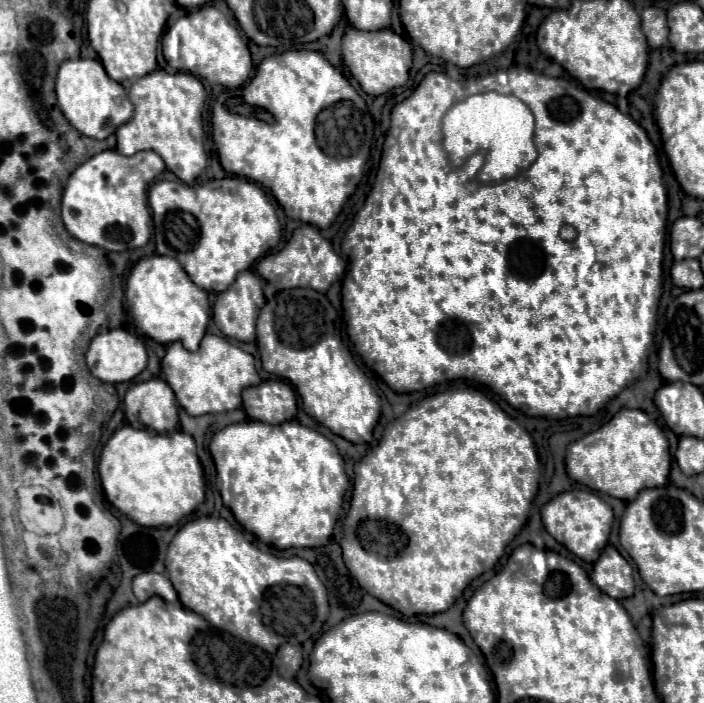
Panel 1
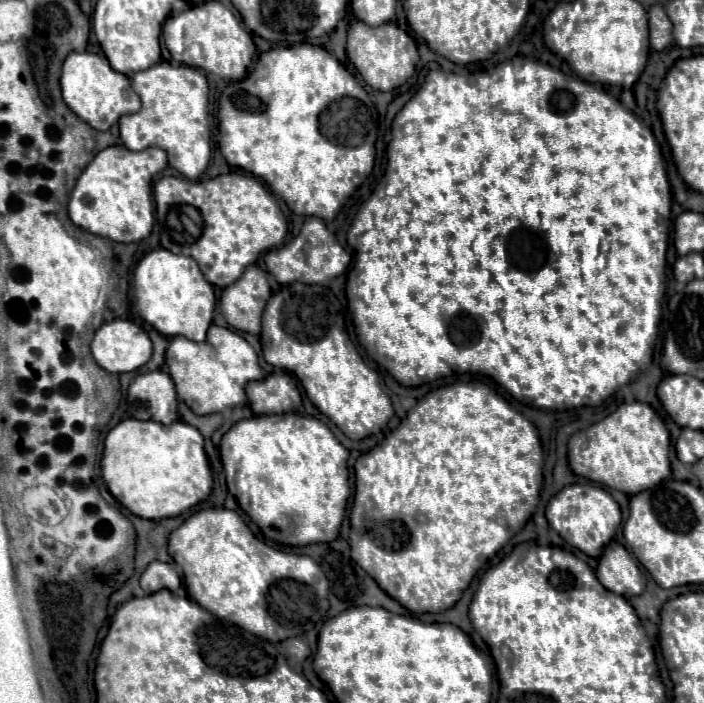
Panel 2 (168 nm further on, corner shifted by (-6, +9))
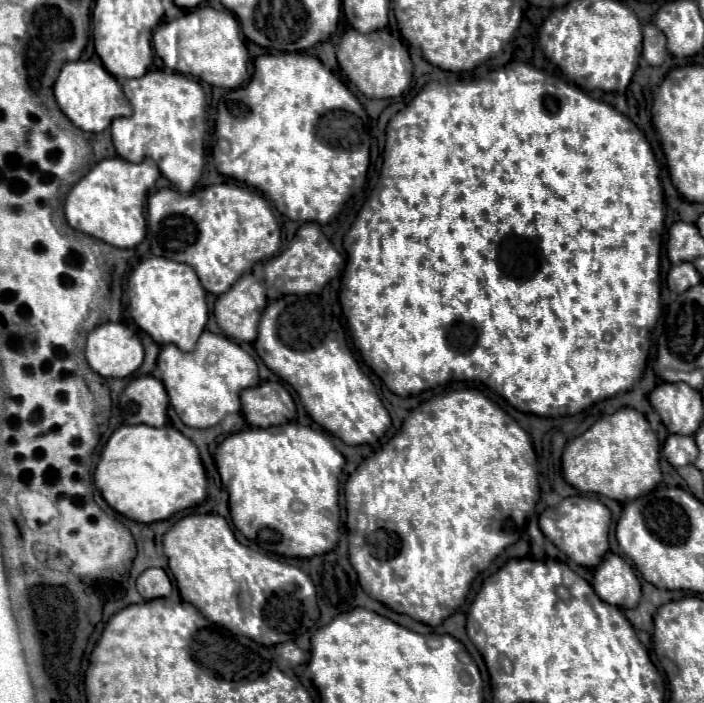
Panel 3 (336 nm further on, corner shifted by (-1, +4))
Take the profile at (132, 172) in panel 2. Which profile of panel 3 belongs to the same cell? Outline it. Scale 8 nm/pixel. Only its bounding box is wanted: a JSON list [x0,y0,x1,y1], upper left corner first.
[65,156,161,248]

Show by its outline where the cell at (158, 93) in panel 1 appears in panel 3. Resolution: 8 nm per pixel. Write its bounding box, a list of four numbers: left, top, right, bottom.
[111,69,205,192]

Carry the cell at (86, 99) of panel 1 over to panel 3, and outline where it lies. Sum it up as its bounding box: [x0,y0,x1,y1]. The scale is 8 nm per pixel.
[53,60,133,132]

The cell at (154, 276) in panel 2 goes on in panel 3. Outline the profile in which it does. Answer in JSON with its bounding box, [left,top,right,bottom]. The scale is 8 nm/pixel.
[128,256,207,352]

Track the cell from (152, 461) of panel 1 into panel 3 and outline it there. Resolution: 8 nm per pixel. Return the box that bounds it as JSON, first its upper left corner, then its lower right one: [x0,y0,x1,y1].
[95,424,207,524]

